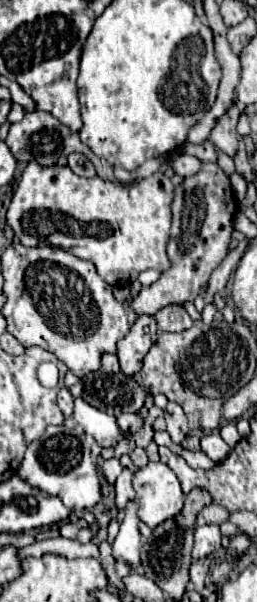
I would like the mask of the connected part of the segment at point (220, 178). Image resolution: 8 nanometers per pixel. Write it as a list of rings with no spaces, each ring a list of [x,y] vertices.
[[[204,163],[200,173],[186,177],[182,185],[176,187],[172,201],[172,237],[168,243],[168,257],[172,267],[160,275],[150,287],[142,287],[140,295],[132,299],[130,309],[138,315],[154,315],[166,305],[181,305],[193,302],[202,287],[208,283],[210,273],[228,255],[228,245],[232,241],[232,219],[236,213],[236,199],[230,189],[230,179],[216,163]]]

